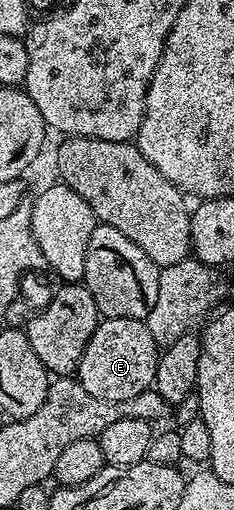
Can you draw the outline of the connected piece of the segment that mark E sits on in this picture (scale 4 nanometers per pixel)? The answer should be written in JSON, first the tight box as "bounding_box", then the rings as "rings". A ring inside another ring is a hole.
{"bounding_box":[76,318,160,400],"rings":[[[132,318],[99,319],[96,330],[78,363],[76,379],[92,398],[127,400],[153,385],[160,347],[153,340],[145,320]]]}

